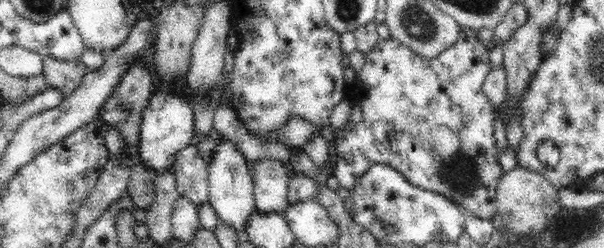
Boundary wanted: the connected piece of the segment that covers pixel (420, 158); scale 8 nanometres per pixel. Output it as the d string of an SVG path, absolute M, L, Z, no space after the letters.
M460 29L457 43L436 58L419 56L393 37L378 39L373 49L364 54L365 65L356 74L354 82L357 88L361 88L363 97L357 98L360 102L355 102L345 127L334 132L338 157L333 175L339 185L352 190L372 164L387 164L417 189L441 194L468 214L483 220L492 220L496 216L495 194L503 174L500 151L493 137L497 107L482 90L492 65L486 46L477 39L477 32Z

